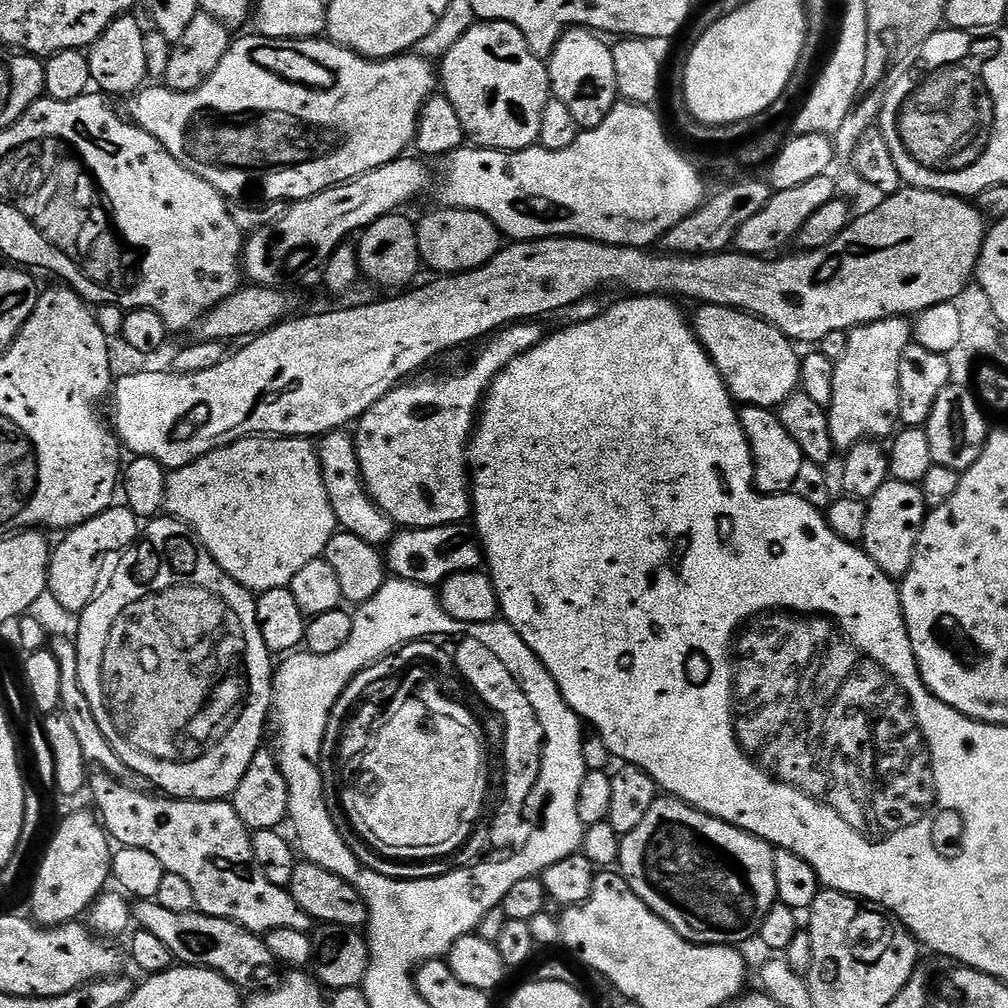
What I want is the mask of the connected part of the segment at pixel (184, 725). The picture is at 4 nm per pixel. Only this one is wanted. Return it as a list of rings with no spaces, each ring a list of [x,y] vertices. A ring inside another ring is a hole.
[[[167,514],[149,519],[143,525],[136,543],[127,548],[115,564],[112,577],[110,572],[96,597],[79,613],[80,625],[74,631],[78,650],[78,682],[90,702],[90,707],[94,709],[94,718],[98,718],[102,734],[108,739],[118,758],[122,758],[129,773],[136,775],[137,772],[142,779],[153,784],[153,789],[178,800],[228,800],[235,792],[238,782],[242,782],[242,774],[246,774],[254,754],[261,751],[260,739],[264,736],[268,708],[270,712],[274,704],[274,656],[268,651],[266,642],[262,642],[256,617],[257,597],[234,578],[230,578],[230,574],[222,571],[189,524],[183,524],[175,516]]]

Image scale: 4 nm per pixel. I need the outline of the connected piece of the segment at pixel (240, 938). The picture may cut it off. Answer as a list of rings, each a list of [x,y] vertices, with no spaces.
[[[137,900],[131,905],[130,916],[143,931],[154,934],[162,946],[170,950],[173,961],[193,968],[209,968],[222,974],[231,984],[245,986],[260,968],[273,967],[274,961],[264,936],[246,930],[238,922],[207,916],[202,911],[177,914],[166,910],[157,900]]]

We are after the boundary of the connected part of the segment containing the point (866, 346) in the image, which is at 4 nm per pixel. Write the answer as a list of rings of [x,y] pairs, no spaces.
[[[888,316],[884,320],[863,324],[862,326],[851,329],[851,331],[848,332],[846,354],[842,354],[842,358],[835,361],[836,369],[834,370],[834,398],[832,399],[832,405],[826,409],[828,421],[830,422],[830,438],[834,438],[834,446],[837,450],[847,450],[849,448],[853,448],[854,445],[858,442],[862,442],[863,440],[879,441],[881,438],[884,438],[880,436],[888,438],[897,431],[898,421],[900,419],[900,363],[902,362],[902,354],[906,350],[906,346],[913,343],[912,325],[913,321],[911,319],[903,316]]]

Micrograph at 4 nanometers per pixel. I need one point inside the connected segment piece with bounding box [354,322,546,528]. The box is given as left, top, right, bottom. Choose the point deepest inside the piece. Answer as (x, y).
(413, 445)

